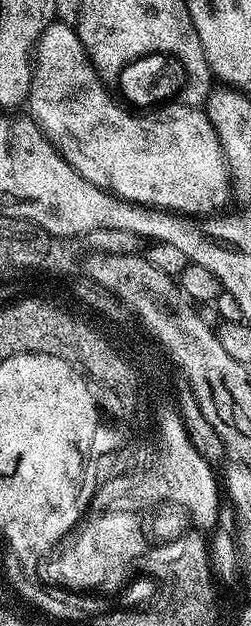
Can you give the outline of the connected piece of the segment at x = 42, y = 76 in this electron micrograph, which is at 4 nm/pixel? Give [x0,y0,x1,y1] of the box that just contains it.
[29,21,233,217]

